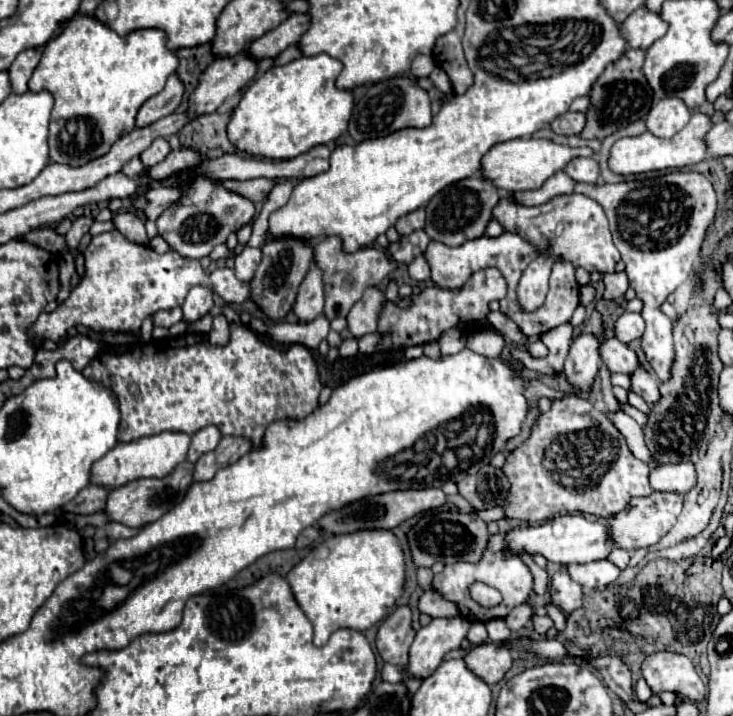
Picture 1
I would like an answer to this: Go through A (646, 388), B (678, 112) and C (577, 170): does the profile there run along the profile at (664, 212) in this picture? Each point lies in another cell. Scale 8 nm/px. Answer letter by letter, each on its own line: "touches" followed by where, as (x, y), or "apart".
A: touches (656, 377)
B: apart
C: touches (588, 183)

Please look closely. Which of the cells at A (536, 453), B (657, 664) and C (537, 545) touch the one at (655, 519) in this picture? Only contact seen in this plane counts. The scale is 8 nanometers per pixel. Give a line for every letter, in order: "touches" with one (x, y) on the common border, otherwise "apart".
A: touches (628, 503)
B: apart
C: touches (610, 534)

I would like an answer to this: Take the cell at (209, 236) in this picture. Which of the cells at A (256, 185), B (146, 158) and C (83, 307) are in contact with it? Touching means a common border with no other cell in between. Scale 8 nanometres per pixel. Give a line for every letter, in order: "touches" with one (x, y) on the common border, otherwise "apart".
A: touches (236, 193)
B: touches (160, 161)
C: touches (183, 256)

